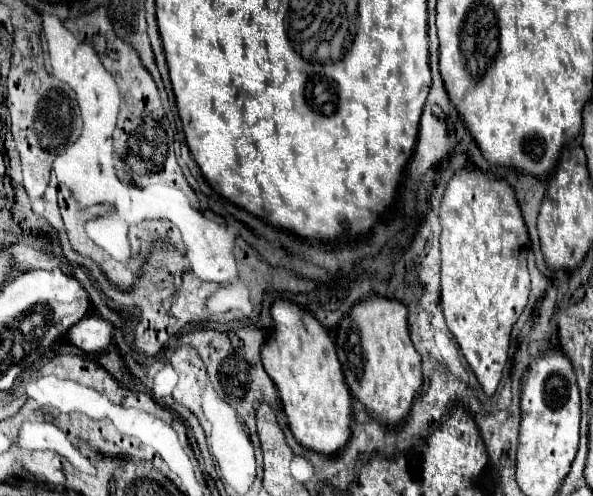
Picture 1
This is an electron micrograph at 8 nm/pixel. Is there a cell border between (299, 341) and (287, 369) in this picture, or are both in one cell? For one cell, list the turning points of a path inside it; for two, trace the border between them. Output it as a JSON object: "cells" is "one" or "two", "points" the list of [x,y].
{"cells":"one","points":[[285,352]]}

